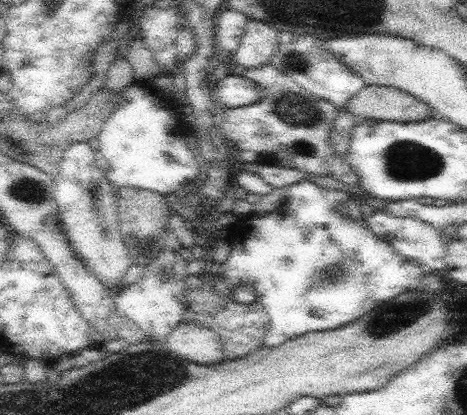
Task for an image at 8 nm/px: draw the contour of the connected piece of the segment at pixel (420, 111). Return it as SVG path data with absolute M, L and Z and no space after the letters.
M368 85L346 105L348 113L360 124L368 119L392 122L422 121L428 119L432 109L424 101L388 86Z

